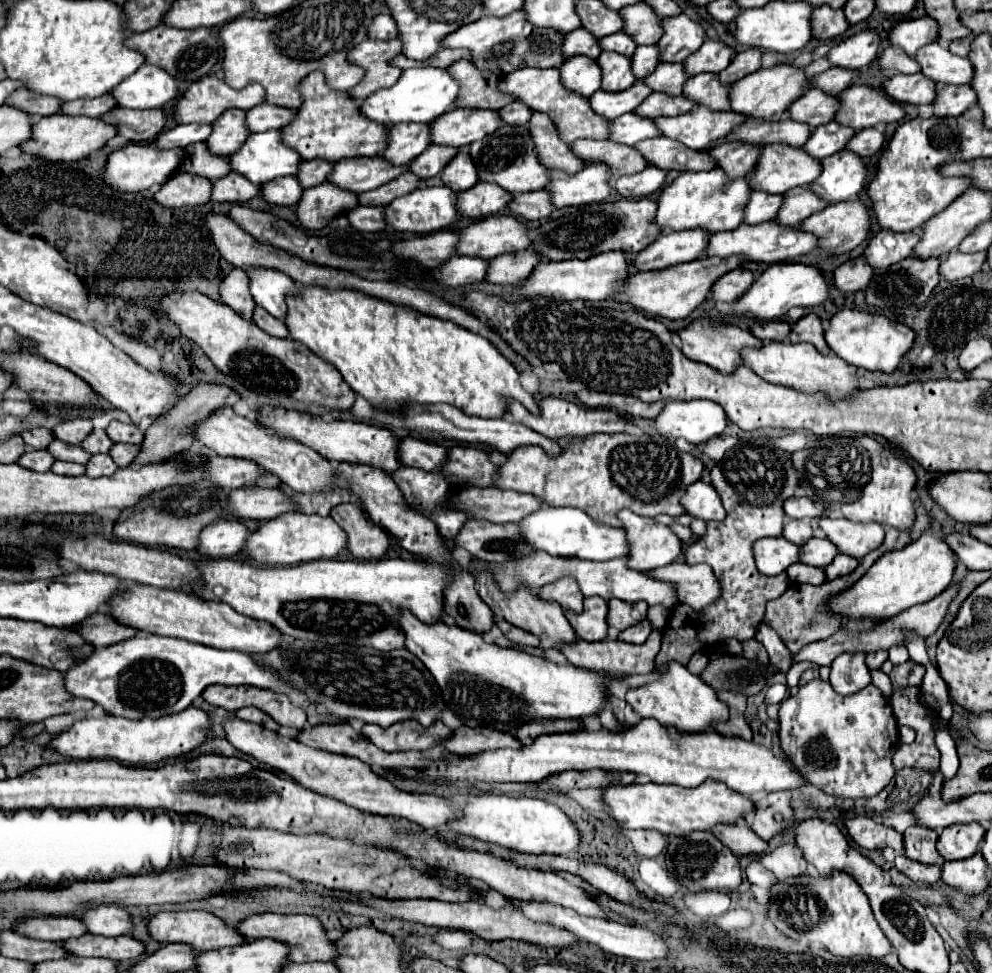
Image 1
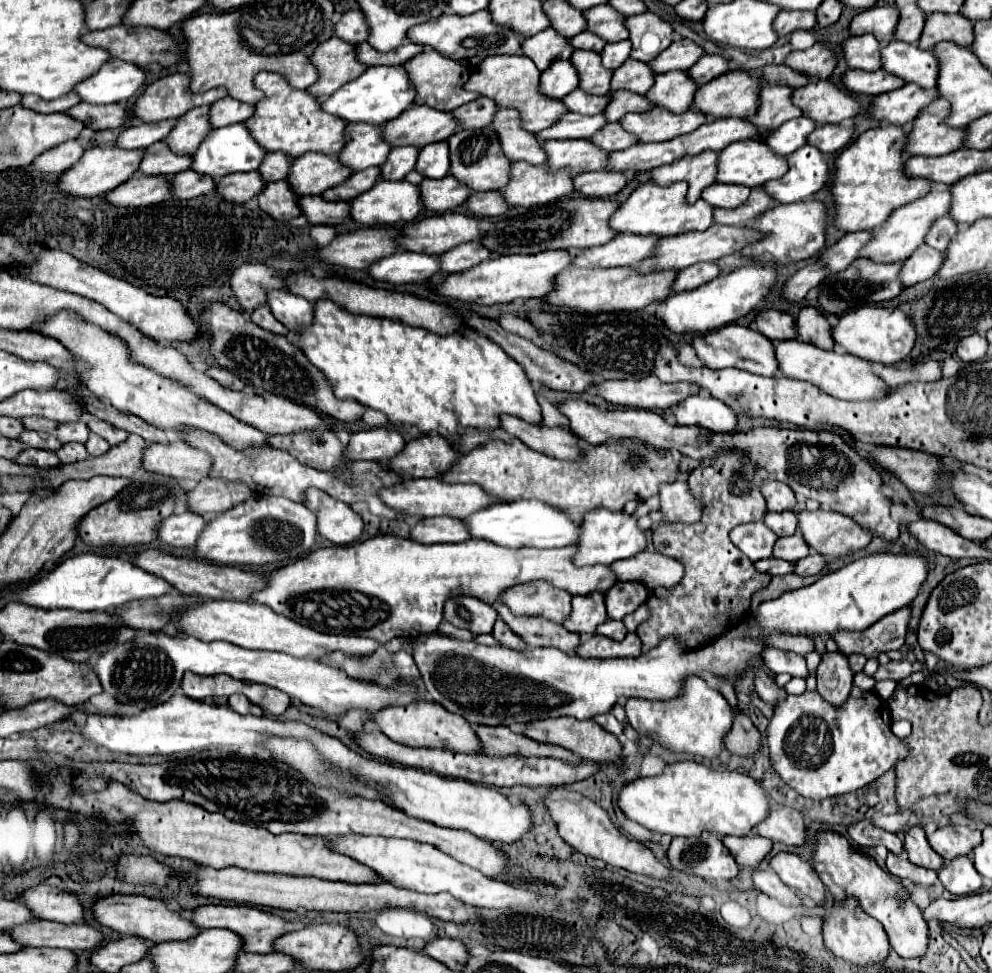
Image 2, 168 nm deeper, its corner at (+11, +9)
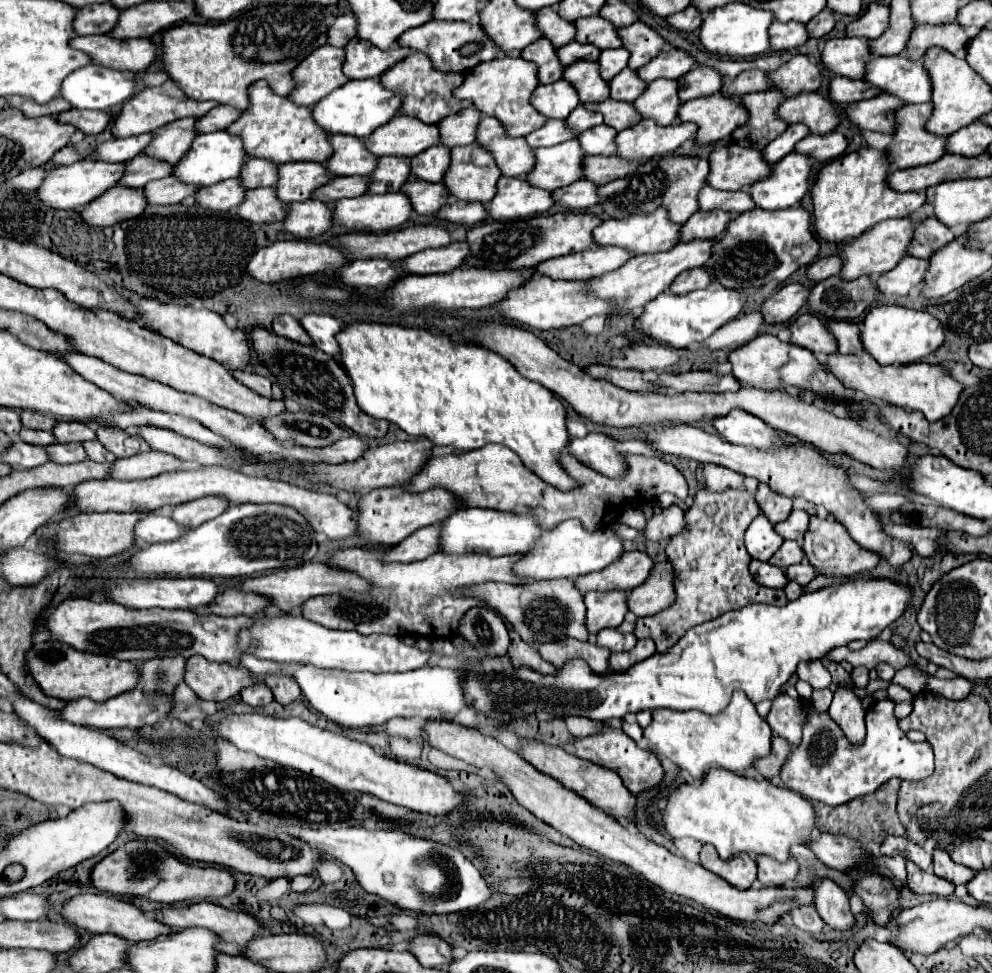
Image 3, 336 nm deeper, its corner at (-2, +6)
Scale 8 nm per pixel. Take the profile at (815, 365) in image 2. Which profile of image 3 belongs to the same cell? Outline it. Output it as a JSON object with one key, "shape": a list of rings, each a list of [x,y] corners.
{"shape":[[[862,352],[854,356],[830,354],[826,356],[826,366],[836,374],[836,378],[844,382],[846,388],[854,388],[864,398],[868,400],[878,398],[900,408],[918,410],[930,422],[936,422],[948,416],[952,408],[956,406],[960,392],[964,390],[964,384],[954,380],[950,370],[936,364],[926,364],[926,362],[914,362],[914,364],[904,364],[904,366],[882,366],[868,352]]]}

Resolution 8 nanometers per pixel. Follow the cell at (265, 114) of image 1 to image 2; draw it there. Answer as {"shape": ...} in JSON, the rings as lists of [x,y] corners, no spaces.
{"shape":[[[225,97],[219,99],[211,105],[211,115],[209,121],[213,127],[225,127],[225,125],[233,125],[233,123],[243,123],[253,115],[255,107],[247,105],[247,103],[239,103],[233,97]]]}

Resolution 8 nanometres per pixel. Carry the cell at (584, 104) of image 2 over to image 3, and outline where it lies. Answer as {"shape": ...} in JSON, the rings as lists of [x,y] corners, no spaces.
{"shape":[[[580,104],[580,106],[578,106],[576,110],[572,110],[572,114],[566,118],[566,124],[568,124],[568,128],[572,128],[572,132],[576,132],[576,136],[578,136],[578,134],[582,134],[584,130],[602,124],[602,116],[600,116],[598,112],[586,110],[586,108]]]}

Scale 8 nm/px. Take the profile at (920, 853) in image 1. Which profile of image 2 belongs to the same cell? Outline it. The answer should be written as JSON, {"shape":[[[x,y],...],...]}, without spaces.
{"shape":[[[909,827],[903,833],[903,845],[905,845],[905,855],[911,863],[927,867],[927,869],[939,869],[943,865],[943,859],[931,849],[927,843],[925,831],[921,827]]]}

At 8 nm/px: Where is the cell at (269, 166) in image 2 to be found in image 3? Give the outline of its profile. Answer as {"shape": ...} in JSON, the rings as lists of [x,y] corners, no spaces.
{"shape":[[[248,158],[244,164],[244,172],[240,172],[240,180],[244,180],[244,188],[260,188],[260,186],[274,186],[278,180],[276,164],[262,160],[262,158]]]}

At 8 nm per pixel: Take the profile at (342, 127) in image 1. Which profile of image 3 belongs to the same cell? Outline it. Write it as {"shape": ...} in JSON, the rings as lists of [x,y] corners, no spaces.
{"shape":[[[258,80],[248,88],[250,108],[246,108],[236,122],[232,122],[226,132],[240,136],[244,140],[244,150],[248,156],[272,160],[274,164],[286,162],[326,162],[332,156],[332,146],[328,142],[328,132],[318,128],[312,118],[312,110],[306,106],[296,106],[286,96],[276,96],[264,80]]]}

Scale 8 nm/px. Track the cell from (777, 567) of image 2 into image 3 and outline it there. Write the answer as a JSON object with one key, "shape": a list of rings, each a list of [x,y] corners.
{"shape":[[[752,560],[748,570],[752,572],[754,580],[762,586],[768,586],[768,588],[784,588],[788,584],[788,578],[784,574],[782,568],[778,566],[772,566],[768,562],[760,562],[760,560]]]}

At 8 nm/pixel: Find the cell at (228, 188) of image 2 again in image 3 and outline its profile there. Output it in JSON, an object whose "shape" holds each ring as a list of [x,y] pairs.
{"shape":[[[224,180],[222,184],[214,184],[208,188],[198,188],[194,194],[194,204],[214,212],[226,212],[236,208],[244,200],[244,186],[240,180]]]}

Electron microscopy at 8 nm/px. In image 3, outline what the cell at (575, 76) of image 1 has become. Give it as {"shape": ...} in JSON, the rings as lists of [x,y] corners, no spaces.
{"shape":[[[566,80],[538,86],[532,92],[532,106],[546,118],[564,120],[580,104],[578,92]]]}

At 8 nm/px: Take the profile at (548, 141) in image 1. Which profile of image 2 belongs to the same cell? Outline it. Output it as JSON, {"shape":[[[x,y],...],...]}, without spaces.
{"shape":[[[499,109],[493,123],[499,133],[503,153],[511,161],[527,161],[533,165],[545,165],[547,153],[543,153],[543,143],[535,133],[521,127],[521,117],[517,109]]]}

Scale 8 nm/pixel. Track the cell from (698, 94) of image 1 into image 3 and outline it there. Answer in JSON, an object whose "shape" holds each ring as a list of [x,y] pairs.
{"shape":[[[654,80],[644,90],[644,96],[638,96],[632,106],[644,120],[656,120],[660,126],[674,124],[680,108],[678,82],[676,80]]]}

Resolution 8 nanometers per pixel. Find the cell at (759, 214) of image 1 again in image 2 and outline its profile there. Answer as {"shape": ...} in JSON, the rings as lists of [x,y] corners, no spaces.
{"shape":[[[713,183],[711,187],[707,187],[703,191],[703,199],[707,203],[711,203],[713,207],[721,207],[721,209],[735,209],[739,205],[743,205],[743,201],[747,201],[751,195],[751,189],[745,185],[727,185],[727,183]]]}

